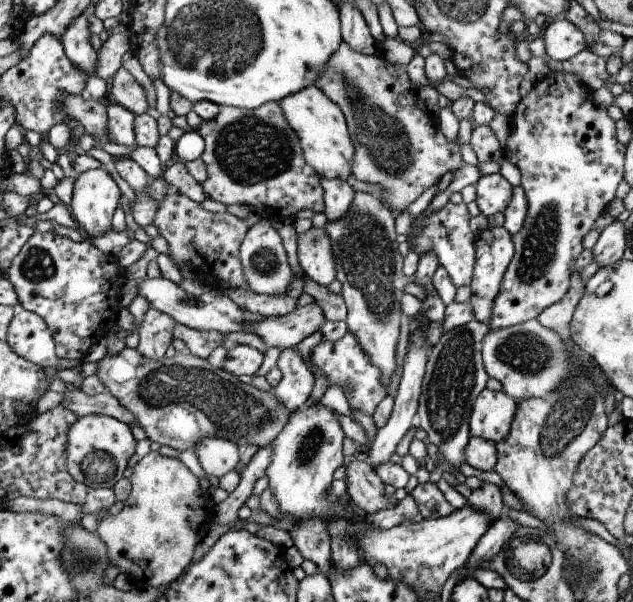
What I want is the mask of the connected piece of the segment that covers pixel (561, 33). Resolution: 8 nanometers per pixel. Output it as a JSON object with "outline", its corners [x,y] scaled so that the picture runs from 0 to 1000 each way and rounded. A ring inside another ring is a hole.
{"outline":[[[880,30],[859,51],[861,90],[880,103],[904,98],[926,81],[921,53],[913,48],[910,40],[896,32]]]}

